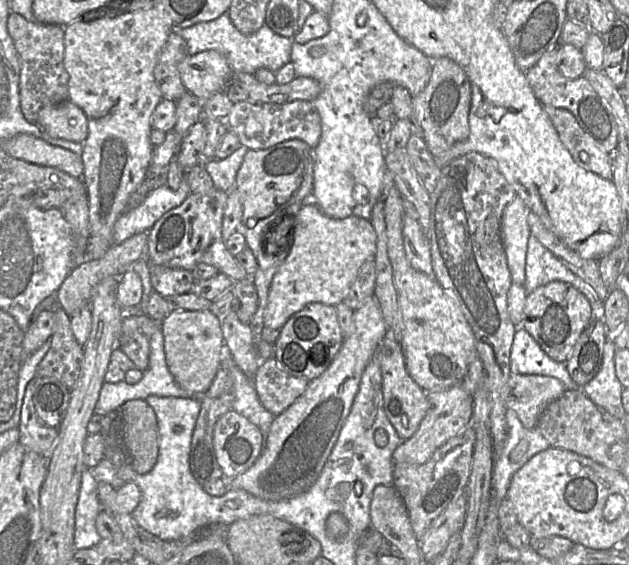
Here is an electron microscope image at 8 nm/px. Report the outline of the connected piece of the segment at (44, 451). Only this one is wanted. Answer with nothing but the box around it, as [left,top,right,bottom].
[19,379,59,459]

